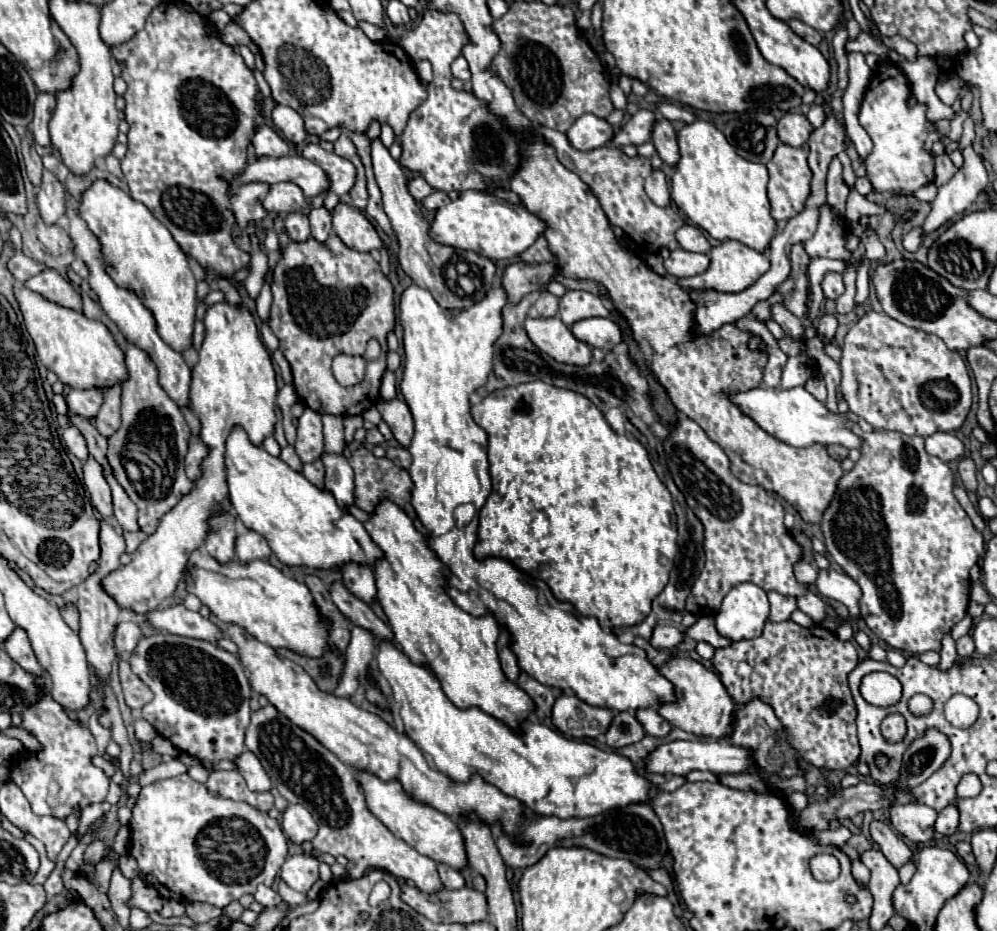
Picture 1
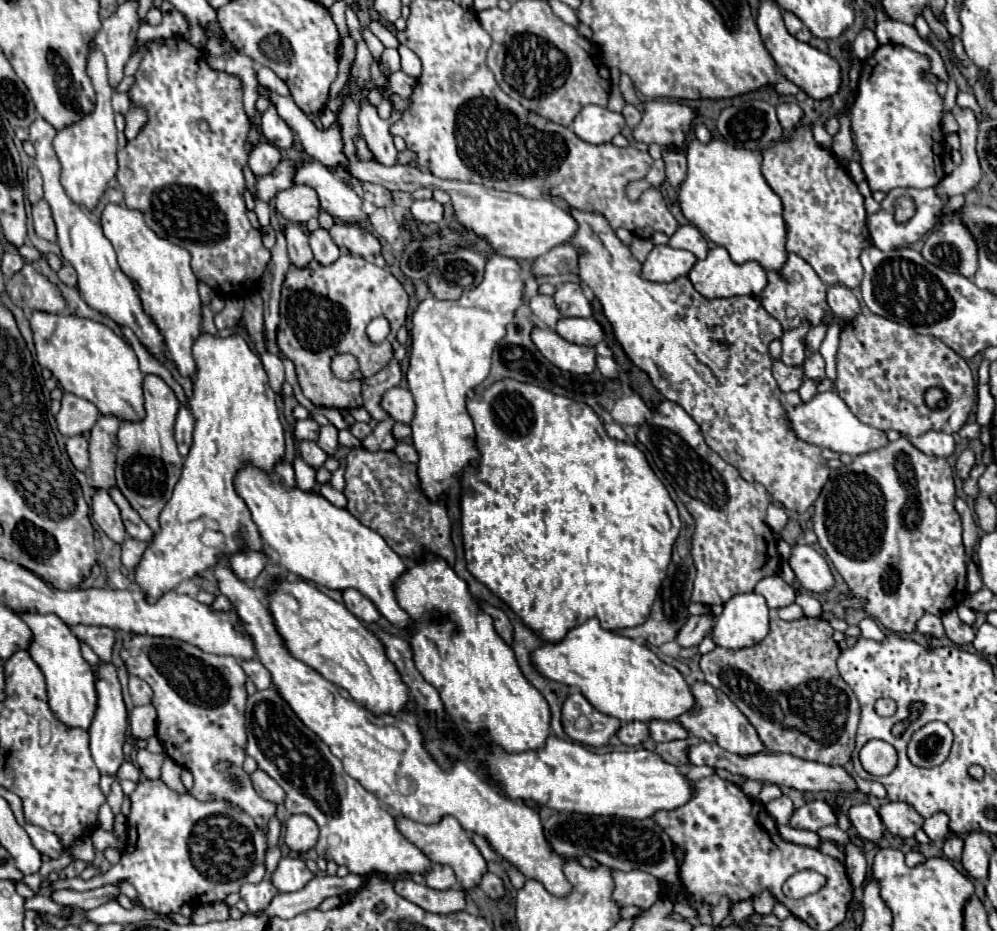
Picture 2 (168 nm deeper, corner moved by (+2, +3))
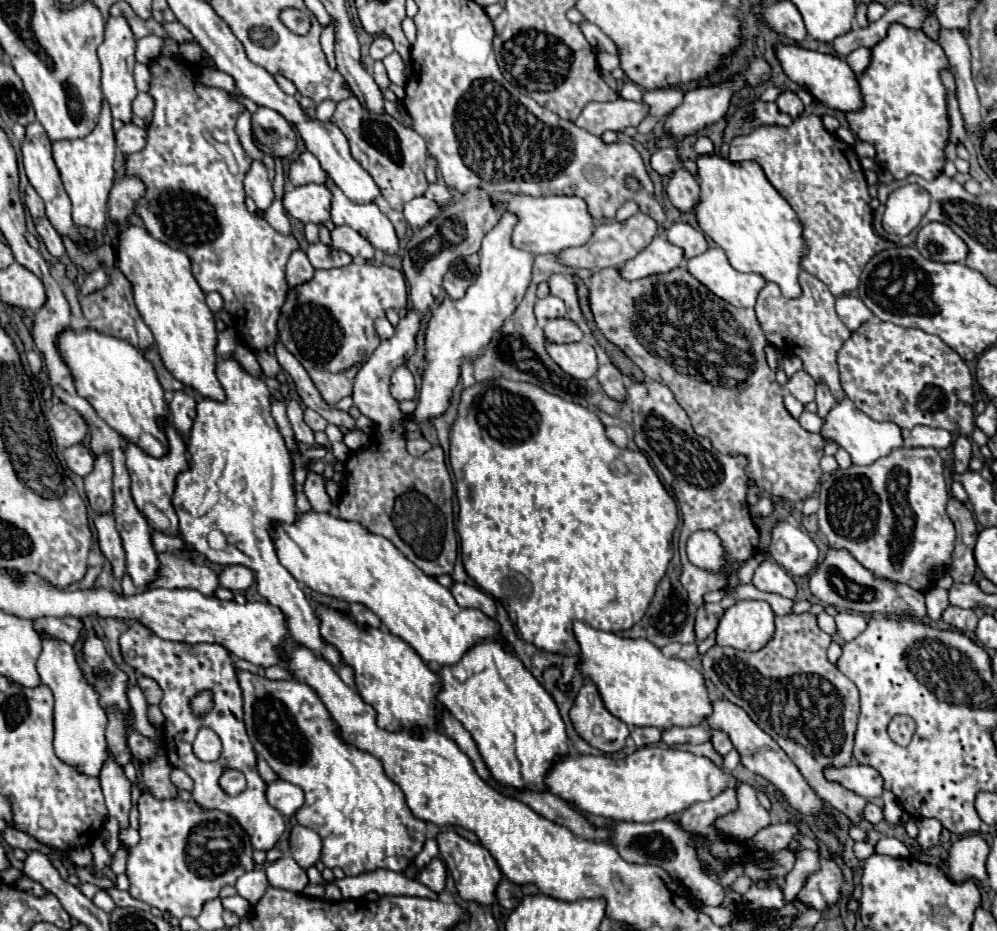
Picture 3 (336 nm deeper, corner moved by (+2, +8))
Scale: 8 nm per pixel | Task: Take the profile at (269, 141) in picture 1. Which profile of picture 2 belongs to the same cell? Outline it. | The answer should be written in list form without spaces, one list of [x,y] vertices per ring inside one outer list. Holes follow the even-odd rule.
[[[260,142],[260,144],[256,144],[256,148],[250,154],[248,168],[252,170],[252,174],[256,178],[260,178],[260,176],[266,176],[268,172],[272,172],[278,162],[280,162],[278,148],[272,146],[270,142]]]

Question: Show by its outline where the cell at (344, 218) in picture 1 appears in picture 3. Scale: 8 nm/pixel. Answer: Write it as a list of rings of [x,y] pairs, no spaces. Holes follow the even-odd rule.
[[[334,227],[332,231],[332,245],[340,251],[346,251],[352,257],[358,259],[366,259],[370,261],[374,257],[374,247],[368,239],[364,239],[358,231],[354,231],[352,227]]]

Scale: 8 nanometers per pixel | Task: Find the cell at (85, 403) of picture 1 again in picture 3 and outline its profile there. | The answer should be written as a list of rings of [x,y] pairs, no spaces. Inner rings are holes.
[[[56,403],[50,409],[48,423],[52,427],[58,447],[70,447],[72,443],[80,443],[88,433],[84,417],[66,403]]]

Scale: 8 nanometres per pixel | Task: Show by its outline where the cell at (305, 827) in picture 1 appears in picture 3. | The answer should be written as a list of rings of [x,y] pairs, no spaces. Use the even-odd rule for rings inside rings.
[[[294,825],[290,833],[290,853],[302,869],[312,867],[320,859],[322,839],[320,835],[304,825]]]

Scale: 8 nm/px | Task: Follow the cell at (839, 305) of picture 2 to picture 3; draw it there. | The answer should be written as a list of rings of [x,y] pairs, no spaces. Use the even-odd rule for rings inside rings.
[[[856,295],[836,297],[836,313],[850,331],[856,331],[864,321],[872,317],[872,311]]]

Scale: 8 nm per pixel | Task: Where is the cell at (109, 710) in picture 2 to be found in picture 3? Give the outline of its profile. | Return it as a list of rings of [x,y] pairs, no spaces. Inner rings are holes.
[[[108,757],[100,771],[100,785],[106,797],[106,807],[112,817],[120,821],[120,827],[128,827],[130,813],[130,789],[132,783],[124,775],[124,769],[114,757]]]

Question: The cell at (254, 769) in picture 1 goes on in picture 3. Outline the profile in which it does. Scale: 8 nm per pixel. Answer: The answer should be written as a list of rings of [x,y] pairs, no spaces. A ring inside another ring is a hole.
[[[282,779],[268,783],[266,797],[272,807],[276,807],[282,815],[288,815],[288,817],[292,817],[304,803],[304,793],[300,791],[300,787]]]

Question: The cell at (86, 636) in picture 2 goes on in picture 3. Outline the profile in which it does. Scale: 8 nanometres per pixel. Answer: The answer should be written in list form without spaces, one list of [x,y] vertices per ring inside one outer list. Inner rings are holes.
[[[44,617],[44,619],[36,619],[34,621],[34,629],[38,633],[48,633],[48,635],[56,635],[56,639],[64,639],[66,643],[76,643],[82,639],[84,633],[84,625],[78,617]]]

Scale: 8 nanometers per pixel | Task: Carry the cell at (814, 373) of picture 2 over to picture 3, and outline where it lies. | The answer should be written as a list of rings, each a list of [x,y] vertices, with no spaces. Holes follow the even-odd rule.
[[[824,381],[816,383],[816,403],[818,403],[818,415],[820,417],[824,417],[832,409],[832,403],[836,403],[836,399],[832,397],[832,393]]]

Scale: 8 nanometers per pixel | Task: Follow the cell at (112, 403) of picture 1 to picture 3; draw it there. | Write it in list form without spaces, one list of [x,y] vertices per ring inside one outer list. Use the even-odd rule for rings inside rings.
[[[108,453],[96,455],[94,469],[84,477],[84,485],[94,513],[112,511],[112,459]]]

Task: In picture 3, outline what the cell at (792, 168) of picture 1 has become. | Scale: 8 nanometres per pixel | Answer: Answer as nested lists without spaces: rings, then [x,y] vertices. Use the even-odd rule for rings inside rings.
[[[802,115],[790,127],[760,127],[750,135],[734,137],[730,143],[728,159],[732,159],[734,163],[744,159],[754,159],[760,163],[768,181],[792,205],[802,221],[802,235],[808,249],[808,253],[802,257],[802,267],[808,273],[816,275],[822,283],[826,283],[834,297],[846,295],[858,287],[864,263],[868,263],[868,259],[876,255],[876,251],[882,251],[884,247],[894,247],[894,243],[874,235],[872,209],[868,205],[870,193],[866,193],[868,185],[862,167],[858,169],[858,155],[852,147],[844,145],[838,137],[828,133],[818,115]]]

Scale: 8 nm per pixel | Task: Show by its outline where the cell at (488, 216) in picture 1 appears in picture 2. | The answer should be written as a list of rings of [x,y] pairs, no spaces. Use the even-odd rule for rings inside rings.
[[[448,182],[444,192],[452,198],[454,218],[464,228],[486,238],[496,252],[516,260],[536,260],[554,246],[570,242],[578,228],[572,214],[552,198],[530,200],[512,192],[498,192],[494,196],[488,188],[472,182]]]

